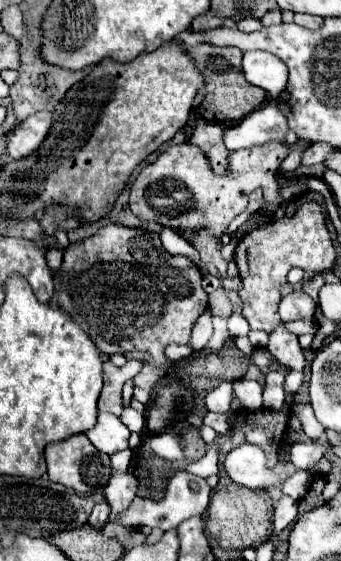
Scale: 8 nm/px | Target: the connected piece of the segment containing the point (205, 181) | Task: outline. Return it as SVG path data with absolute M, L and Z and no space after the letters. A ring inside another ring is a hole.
M187 142L169 146L153 164L145 166L139 172L139 176L135 178L135 182L131 186L131 198L129 198L131 212L145 222L169 226L177 232L195 230L195 232L205 232L211 238L221 238L221 234L225 234L231 220L235 216L239 216L241 212L245 212L245 208L249 204L249 194L261 186L261 180L265 176L269 176L271 170L279 168L279 164L283 162L285 156L287 156L287 144L279 144L279 142L269 142L265 146L257 146L257 148L249 148L249 150L235 150L229 154L227 172L221 176L221 174L213 172L207 156L201 154L201 150L197 146L187 144Z

